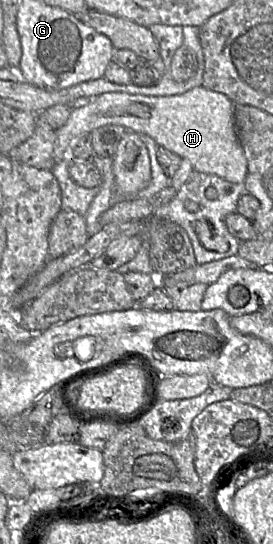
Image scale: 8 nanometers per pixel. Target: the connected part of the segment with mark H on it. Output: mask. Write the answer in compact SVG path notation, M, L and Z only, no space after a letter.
M204 87L193 88L183 94L173 96L146 96L122 92L103 93L79 108L75 108L66 123L56 130L54 159L56 163L69 158L75 140L85 133L104 125L121 125L127 130L146 134L153 138L158 146L164 147L182 159L187 159L194 171L214 174L231 183L243 183L248 175L247 159L237 137L234 121L235 103L226 95Z

